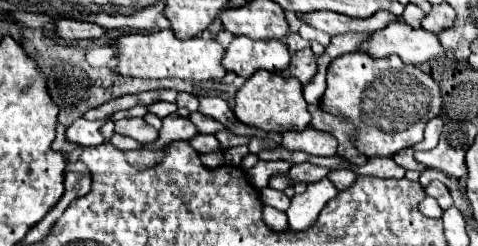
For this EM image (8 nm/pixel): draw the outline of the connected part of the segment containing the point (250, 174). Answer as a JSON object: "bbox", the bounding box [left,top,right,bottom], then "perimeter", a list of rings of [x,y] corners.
{"bbox":[247,160,293,190],"perimeter":[[[259,160],[251,170],[247,170],[247,178],[253,182],[253,186],[257,186],[257,190],[261,190],[267,186],[271,176],[285,174],[285,172],[289,172],[291,166],[293,166],[291,162],[283,162],[283,160],[275,160],[275,162]]]}

